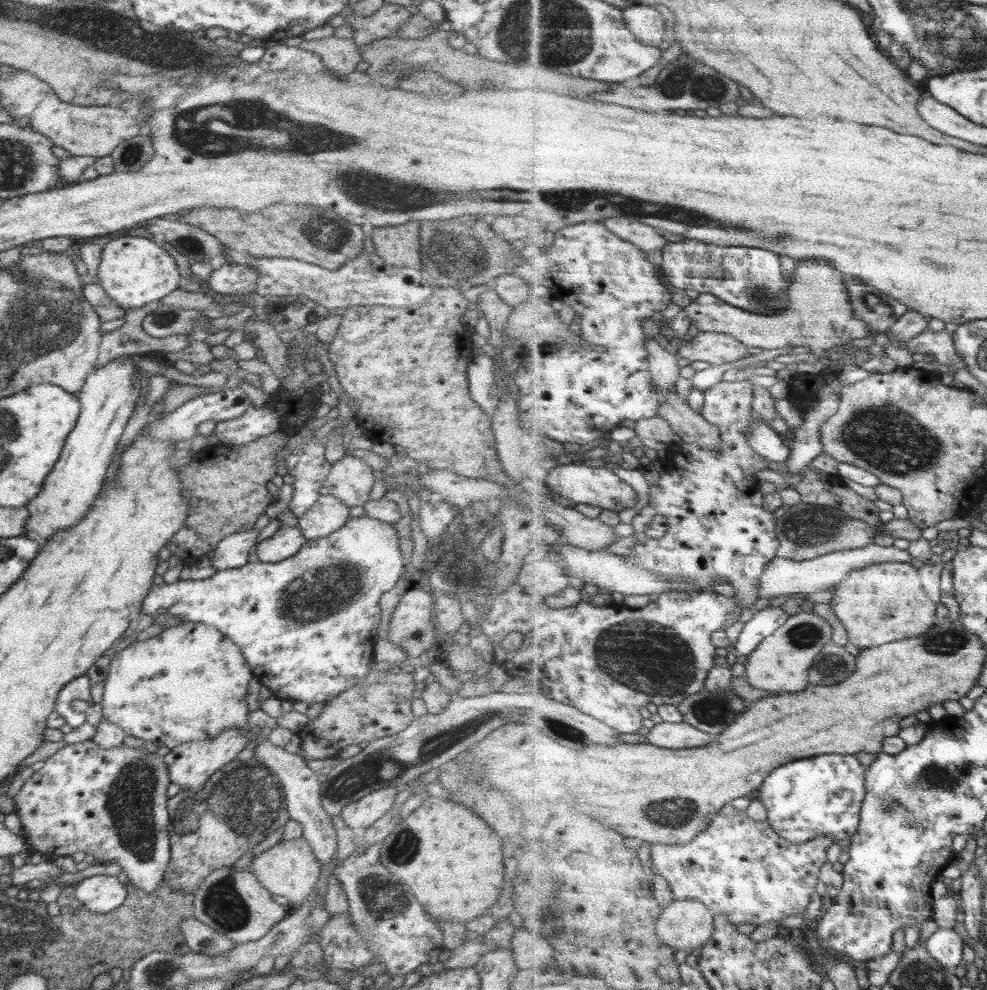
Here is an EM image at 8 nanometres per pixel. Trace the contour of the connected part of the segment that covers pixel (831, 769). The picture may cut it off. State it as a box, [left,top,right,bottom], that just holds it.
[755,755,868,844]

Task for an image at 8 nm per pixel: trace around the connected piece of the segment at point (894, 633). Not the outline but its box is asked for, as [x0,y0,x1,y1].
[832,562,938,650]

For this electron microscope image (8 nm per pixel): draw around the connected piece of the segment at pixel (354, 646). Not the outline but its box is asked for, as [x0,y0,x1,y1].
[140,516,405,706]

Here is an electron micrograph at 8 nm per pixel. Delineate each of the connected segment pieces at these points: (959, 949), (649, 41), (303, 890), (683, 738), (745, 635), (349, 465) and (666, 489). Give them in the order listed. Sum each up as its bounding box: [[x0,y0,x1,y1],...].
[[926,927,966,969],[624,4,671,47],[250,837,321,906],[646,722,714,749],[732,604,791,656],[323,454,375,506],[633,378,779,609]]

